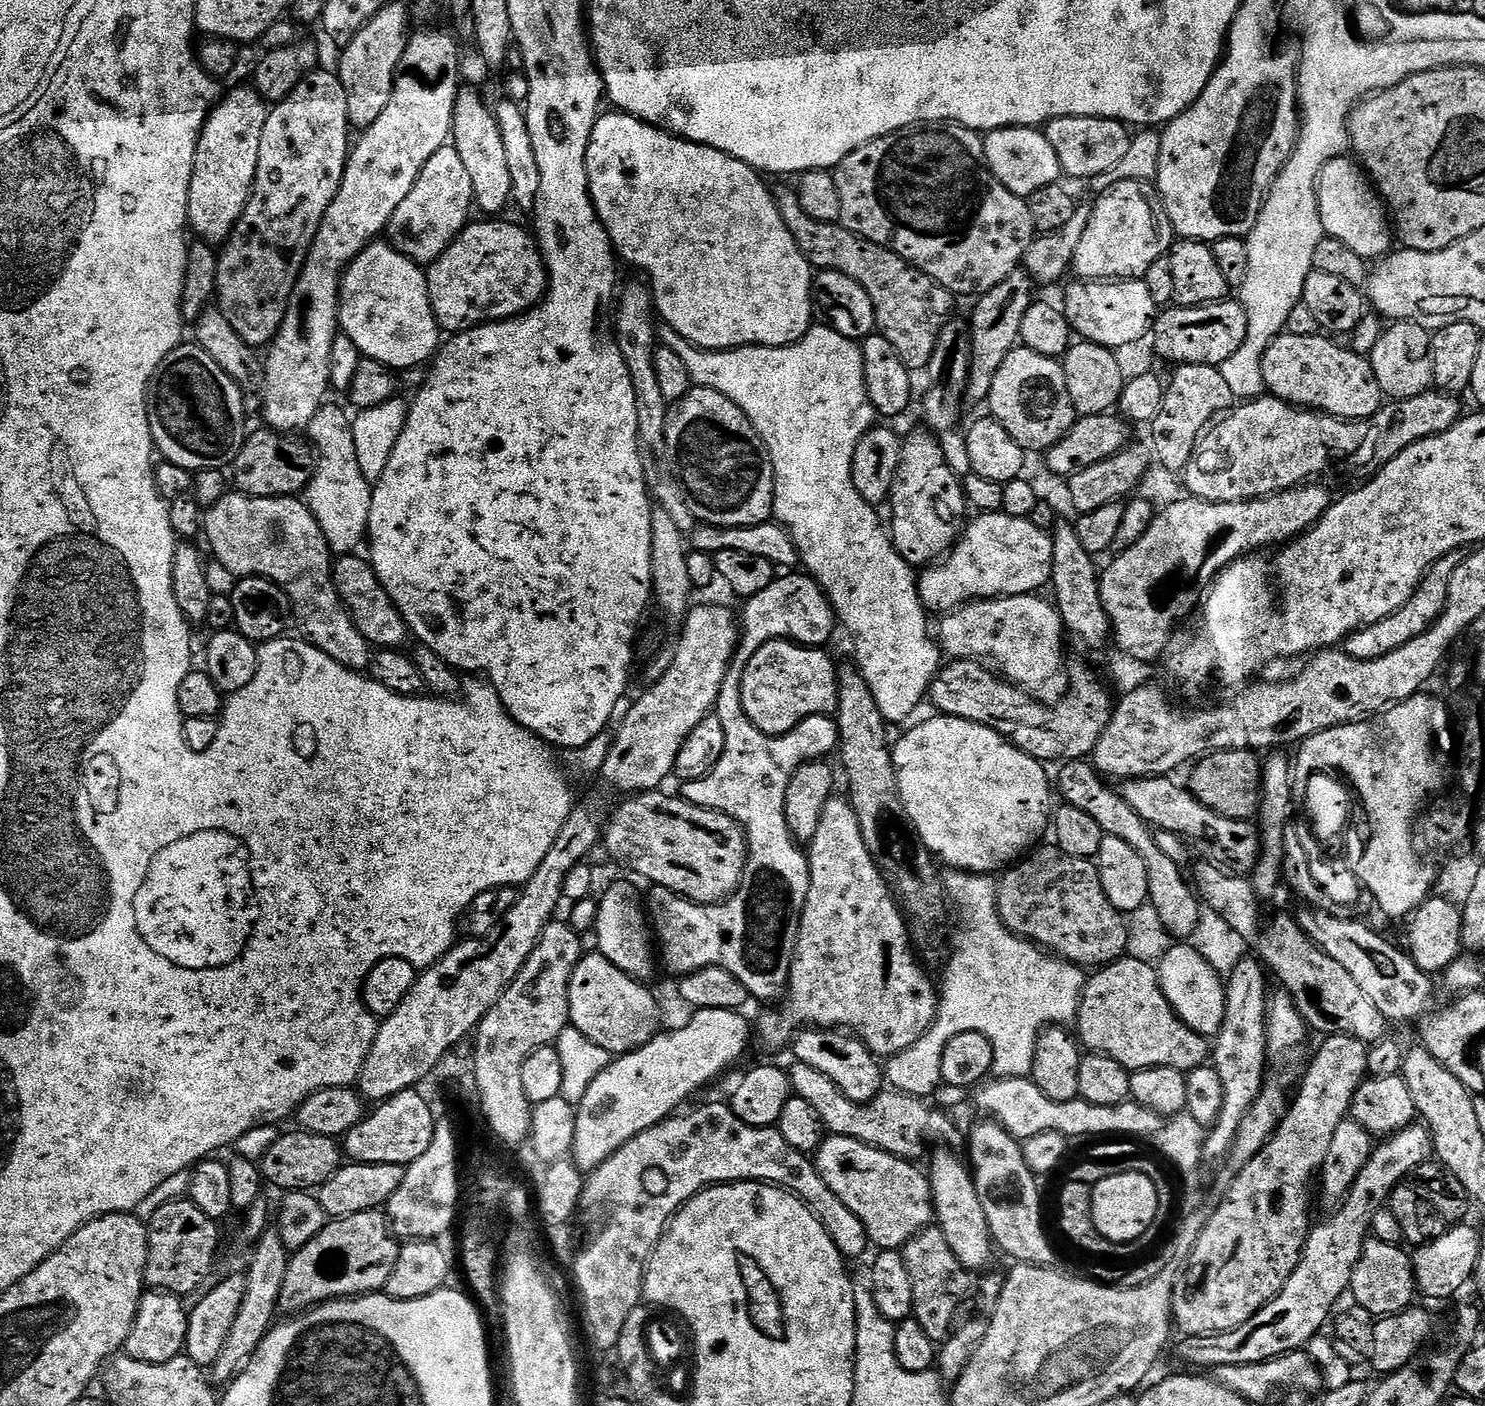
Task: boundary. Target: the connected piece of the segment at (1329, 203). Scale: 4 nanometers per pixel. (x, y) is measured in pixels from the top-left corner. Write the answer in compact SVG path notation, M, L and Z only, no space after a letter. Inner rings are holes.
M1342 155L1326 162L1326 166L1322 166L1320 177L1316 183L1316 193L1325 237L1350 246L1350 250L1354 250L1354 254L1358 254L1363 260L1369 262L1379 261L1393 251L1394 228L1390 223L1390 213L1384 201L1380 199L1380 194L1376 191L1368 173L1360 167L1355 159Z

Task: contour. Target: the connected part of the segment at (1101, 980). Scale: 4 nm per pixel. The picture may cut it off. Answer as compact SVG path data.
M1121 958L1113 964L1105 964L1103 968L1093 971L1087 977L1084 993L1080 995L1080 1009L1076 1011L1074 1028L1078 1033L1079 1043L1089 1053L1102 1052L1127 1068L1129 1073L1143 1068L1173 1068L1187 1074L1203 1065L1210 1056L1209 1041L1190 1030L1190 1026L1186 1026L1176 1017L1176 1012L1166 1002L1160 990L1157 969L1146 961Z

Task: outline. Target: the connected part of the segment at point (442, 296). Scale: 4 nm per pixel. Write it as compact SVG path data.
M480 218L477 222L469 222L454 238L449 248L427 265L428 293L430 306L436 319L445 333L463 332L465 328L477 328L479 324L487 324L493 320L511 320L513 316L521 316L528 309L536 307L544 299L548 287L548 270L544 267L544 257L533 233L504 218Z

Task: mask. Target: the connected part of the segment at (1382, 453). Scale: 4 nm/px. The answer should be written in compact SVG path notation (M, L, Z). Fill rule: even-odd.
M1429 390L1416 397L1393 399L1385 403L1372 417L1368 437L1362 441L1362 446L1358 446L1358 450L1354 450L1352 456L1343 461L1342 468L1345 468L1356 482L1367 481L1383 470L1394 457L1402 454L1406 446L1414 446L1414 442L1442 434L1456 425L1462 416L1460 404L1456 400L1459 399L1447 392Z

